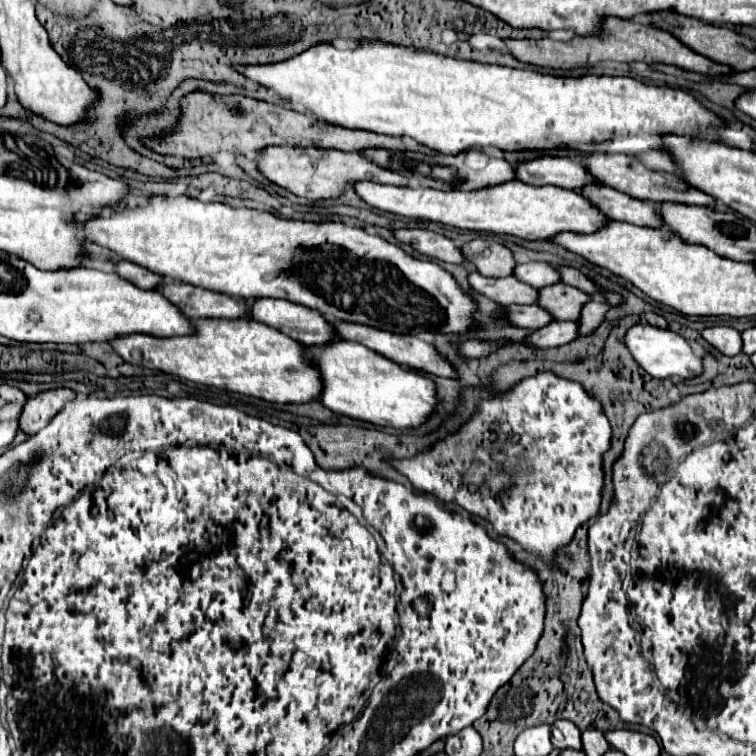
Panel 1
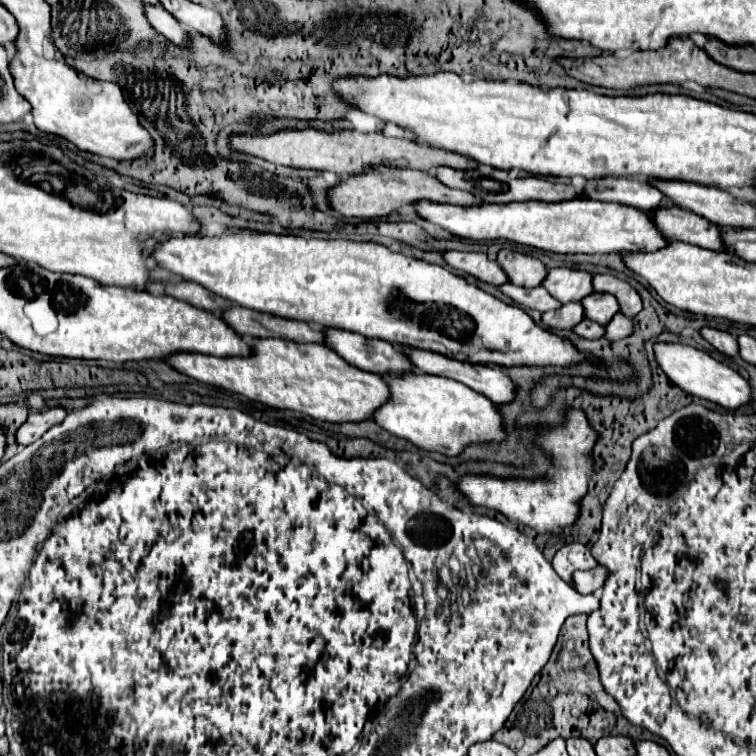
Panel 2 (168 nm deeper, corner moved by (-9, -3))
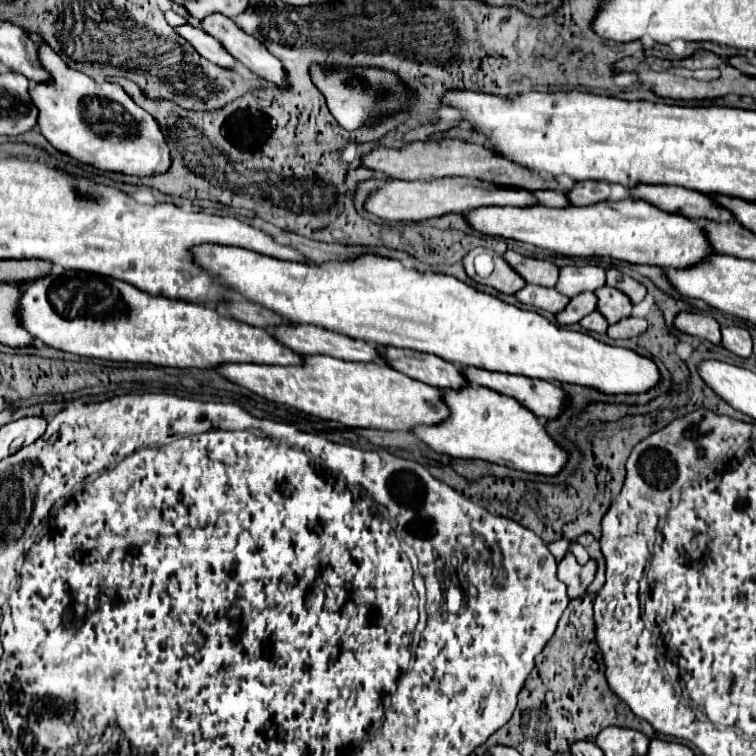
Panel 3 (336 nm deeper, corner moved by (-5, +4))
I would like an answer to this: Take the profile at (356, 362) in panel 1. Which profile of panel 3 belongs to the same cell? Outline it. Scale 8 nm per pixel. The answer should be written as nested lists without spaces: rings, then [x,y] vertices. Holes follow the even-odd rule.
[[[470,385],[462,391],[446,389],[444,401],[450,409],[450,417],[446,421],[432,427],[414,429],[414,433],[434,451],[462,459],[482,459],[546,477],[554,477],[566,467],[568,453],[546,433],[540,419],[514,397],[504,397],[488,387]]]

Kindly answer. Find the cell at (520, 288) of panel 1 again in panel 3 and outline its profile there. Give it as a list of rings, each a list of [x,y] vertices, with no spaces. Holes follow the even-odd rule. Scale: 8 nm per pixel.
[[[528,285],[522,291],[516,293],[518,301],[524,305],[532,305],[536,309],[544,309],[550,313],[560,313],[564,311],[564,307],[568,305],[570,297],[562,295],[556,289],[548,289],[548,287],[538,287],[538,285]]]

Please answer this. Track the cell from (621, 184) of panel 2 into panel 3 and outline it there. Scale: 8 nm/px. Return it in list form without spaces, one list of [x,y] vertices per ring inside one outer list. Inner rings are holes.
[[[638,185],[634,191],[630,191],[632,197],[644,199],[668,213],[680,213],[690,219],[708,219],[716,223],[728,223],[734,221],[724,207],[716,207],[712,199],[704,193],[696,193],[684,187],[666,187],[666,185]]]

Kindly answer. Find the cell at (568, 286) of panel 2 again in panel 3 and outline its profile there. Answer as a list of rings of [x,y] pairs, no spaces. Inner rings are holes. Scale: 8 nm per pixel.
[[[598,265],[586,267],[562,267],[556,289],[568,297],[582,291],[596,291],[606,285],[606,269]]]

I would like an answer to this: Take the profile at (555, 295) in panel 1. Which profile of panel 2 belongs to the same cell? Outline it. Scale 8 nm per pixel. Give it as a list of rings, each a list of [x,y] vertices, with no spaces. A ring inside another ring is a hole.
[[[592,292],[588,294],[588,298],[582,298],[580,304],[584,306],[586,318],[600,322],[602,326],[610,322],[610,318],[618,312],[618,302],[612,294],[600,294],[600,292]]]

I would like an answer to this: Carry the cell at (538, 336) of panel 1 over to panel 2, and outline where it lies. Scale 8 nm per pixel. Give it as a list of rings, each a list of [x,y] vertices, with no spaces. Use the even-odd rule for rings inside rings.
[[[582,320],[580,324],[576,324],[572,328],[572,332],[576,332],[578,336],[582,338],[588,338],[588,340],[596,340],[596,338],[602,338],[604,336],[604,326],[592,322],[592,320]]]

